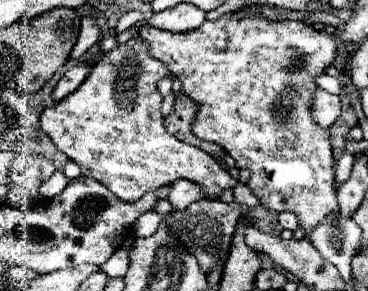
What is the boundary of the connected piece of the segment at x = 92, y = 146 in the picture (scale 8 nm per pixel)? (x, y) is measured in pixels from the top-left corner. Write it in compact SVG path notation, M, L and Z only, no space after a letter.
M133 35L129 43L117 45L113 51L105 53L89 71L85 83L73 91L73 95L61 99L53 107L41 113L41 129L53 139L59 151L63 151L71 161L81 167L85 177L97 179L111 193L115 193L123 201L137 201L149 189L159 189L161 185L173 183L175 179L189 179L193 183L203 185L209 193L217 193L221 189L231 189L237 185L225 167L221 167L209 153L185 143L177 141L163 125L161 103L163 97L157 89L157 83L169 75L169 69L151 55L151 47L139 35Z

